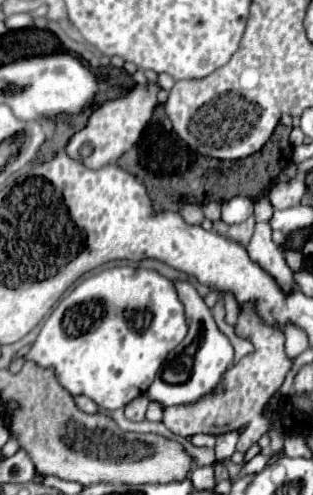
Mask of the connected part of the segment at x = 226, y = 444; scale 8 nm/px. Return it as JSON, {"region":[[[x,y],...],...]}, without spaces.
{"region":[[[231,431],[231,433],[223,433],[217,437],[217,443],[215,443],[215,455],[217,459],[229,459],[233,453],[235,453],[235,445],[237,445],[237,439],[239,439],[239,433],[237,431]]]}

